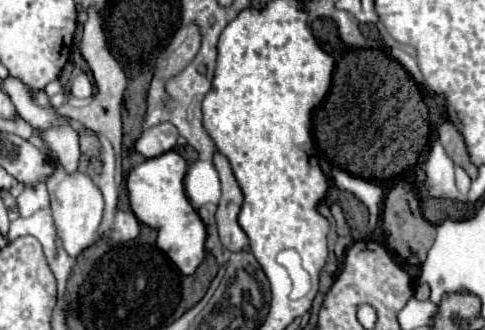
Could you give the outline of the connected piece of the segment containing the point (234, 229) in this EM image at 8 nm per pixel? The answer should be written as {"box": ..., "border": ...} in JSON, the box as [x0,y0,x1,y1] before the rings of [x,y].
{"box":[212,150,248,252],"border":[[[216,150],[212,162],[220,174],[220,184],[222,184],[222,198],[220,198],[218,212],[216,212],[218,234],[220,234],[222,244],[228,250],[238,252],[248,246],[248,236],[244,234],[244,230],[238,224],[238,214],[242,208],[242,190],[234,178],[230,162],[224,154],[220,154]]]}

